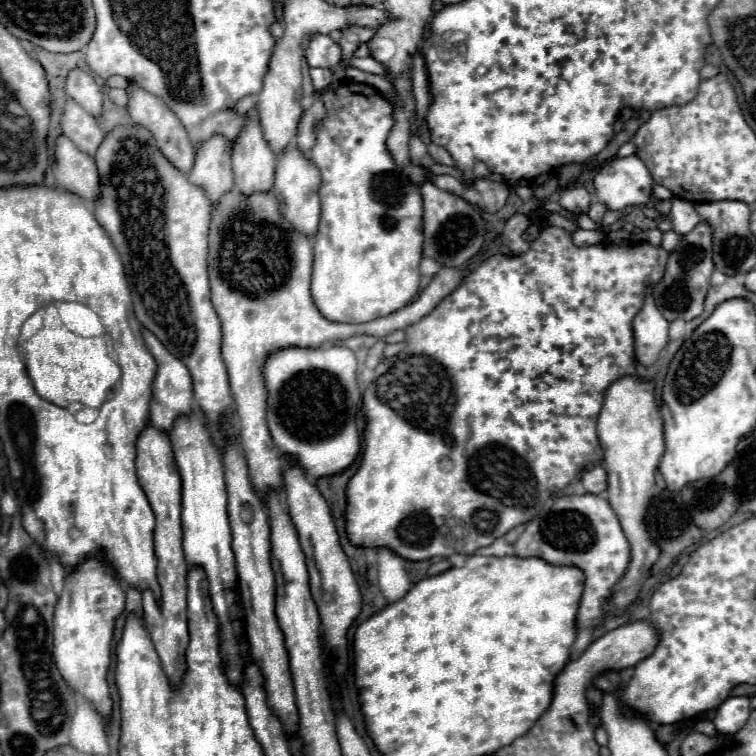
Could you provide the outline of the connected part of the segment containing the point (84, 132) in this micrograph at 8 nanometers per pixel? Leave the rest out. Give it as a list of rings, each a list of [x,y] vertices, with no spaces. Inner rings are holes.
[[[72,100],[66,102],[66,110],[62,114],[62,130],[64,136],[68,136],[78,146],[78,150],[90,156],[96,154],[98,146],[104,140],[104,132],[100,130],[96,118],[76,106],[76,102]]]

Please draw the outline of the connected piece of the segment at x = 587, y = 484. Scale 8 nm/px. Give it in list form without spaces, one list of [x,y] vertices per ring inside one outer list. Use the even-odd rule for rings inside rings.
[[[594,466],[582,476],[582,486],[590,494],[600,494],[606,490],[606,470],[604,466]]]

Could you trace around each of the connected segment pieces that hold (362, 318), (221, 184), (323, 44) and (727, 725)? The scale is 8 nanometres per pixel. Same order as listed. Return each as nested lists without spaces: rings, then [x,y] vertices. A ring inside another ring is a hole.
[[[337,81],[314,92],[314,96],[324,102],[326,118],[316,124],[316,144],[308,156],[322,176],[322,218],[314,242],[312,298],[320,312],[334,322],[370,322],[396,312],[418,294],[418,264],[422,260],[420,184],[404,176],[402,166],[386,148],[386,138],[394,126],[394,106],[378,90],[368,84]]]
[[[212,136],[200,150],[196,150],[196,162],[188,180],[206,192],[212,206],[234,188],[230,152],[220,136]]]
[[[316,34],[316,38],[312,38],[312,42],[306,48],[306,60],[312,68],[334,68],[342,60],[342,52],[330,36]]]
[[[730,696],[716,710],[714,726],[720,734],[734,734],[740,730],[750,716],[750,698],[748,696]]]

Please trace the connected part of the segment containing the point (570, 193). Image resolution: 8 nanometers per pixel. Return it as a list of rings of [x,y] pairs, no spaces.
[[[572,186],[560,192],[560,206],[574,214],[584,214],[590,206],[590,194],[584,186]]]

